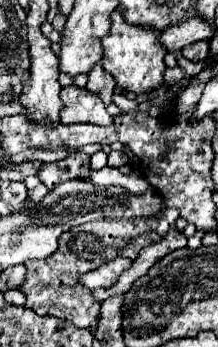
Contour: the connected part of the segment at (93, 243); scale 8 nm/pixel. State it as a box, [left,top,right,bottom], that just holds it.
[22,218,148,328]

